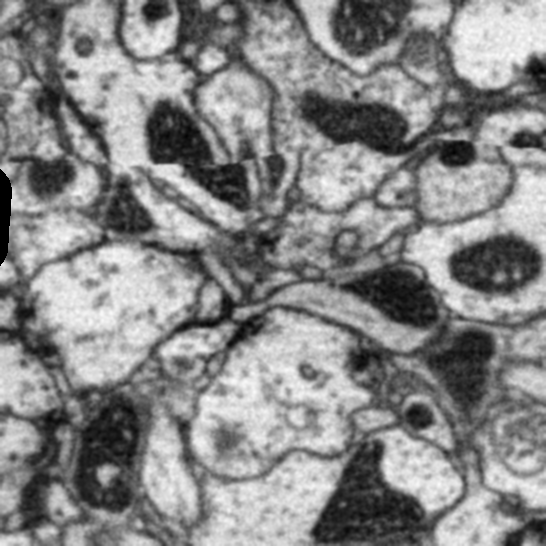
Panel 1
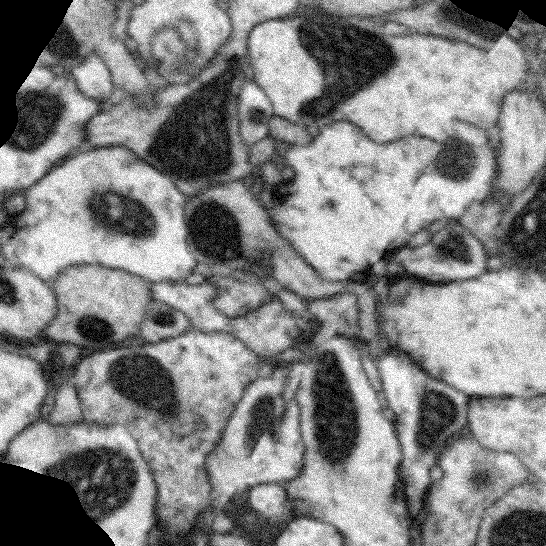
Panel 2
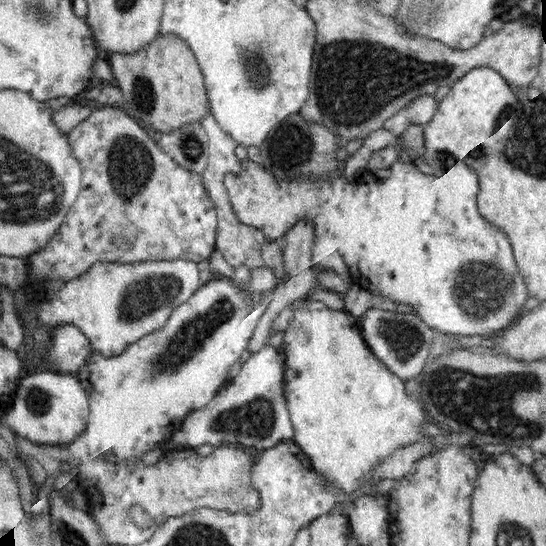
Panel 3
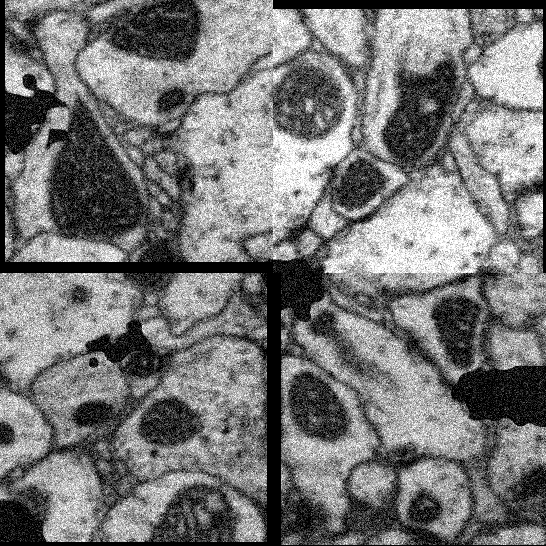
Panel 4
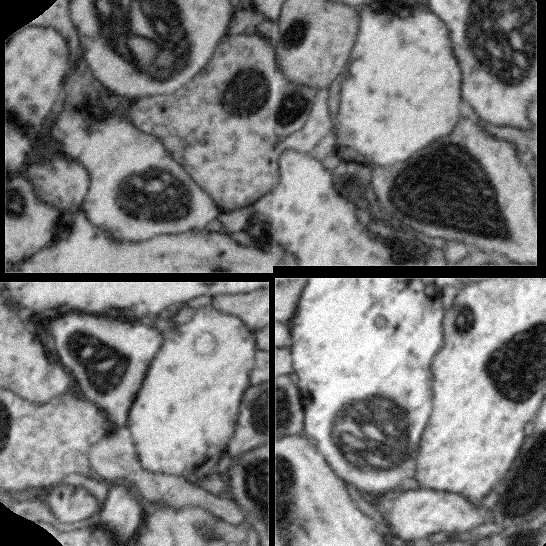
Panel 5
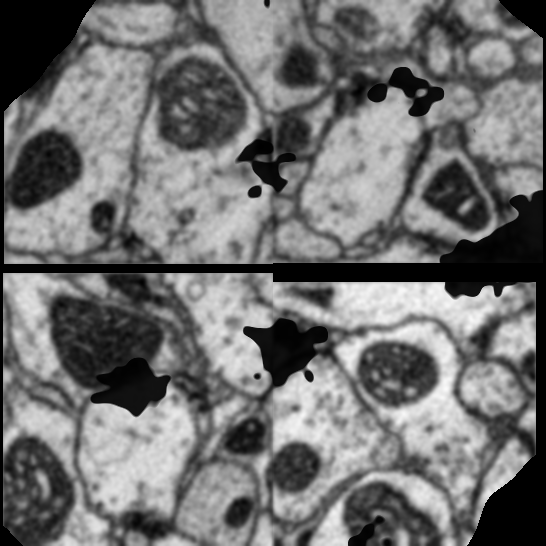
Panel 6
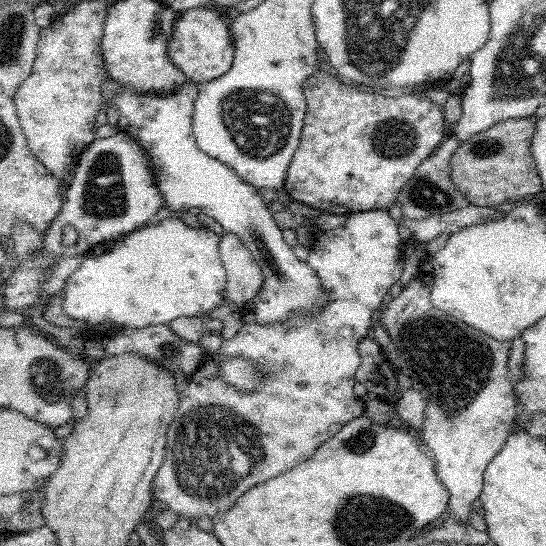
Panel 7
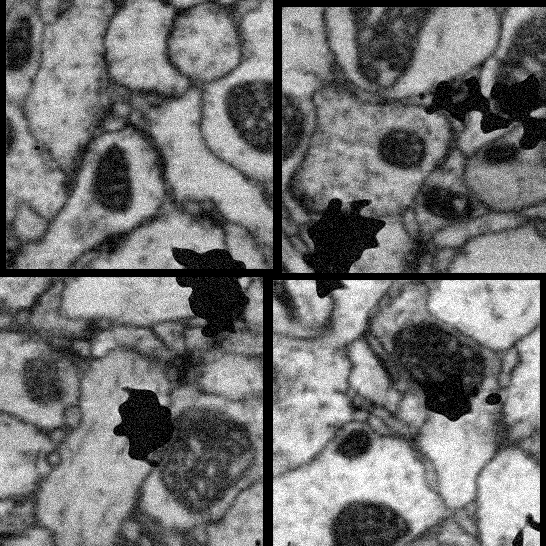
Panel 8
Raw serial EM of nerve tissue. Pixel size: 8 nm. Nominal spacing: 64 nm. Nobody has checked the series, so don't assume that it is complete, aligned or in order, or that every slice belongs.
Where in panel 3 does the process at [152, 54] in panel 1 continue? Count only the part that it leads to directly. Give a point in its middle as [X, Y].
[50, 406]

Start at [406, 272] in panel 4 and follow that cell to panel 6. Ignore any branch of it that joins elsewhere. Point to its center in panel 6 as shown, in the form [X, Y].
[357, 177]

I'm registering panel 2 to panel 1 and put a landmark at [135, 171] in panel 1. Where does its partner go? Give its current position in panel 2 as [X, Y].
[407, 442]

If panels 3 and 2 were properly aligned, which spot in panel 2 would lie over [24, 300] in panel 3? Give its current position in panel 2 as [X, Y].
[194, 539]

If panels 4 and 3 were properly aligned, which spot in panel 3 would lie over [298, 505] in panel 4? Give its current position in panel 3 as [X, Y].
[48, 276]

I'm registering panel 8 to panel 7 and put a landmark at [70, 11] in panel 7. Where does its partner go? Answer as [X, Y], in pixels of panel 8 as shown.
[76, 7]

